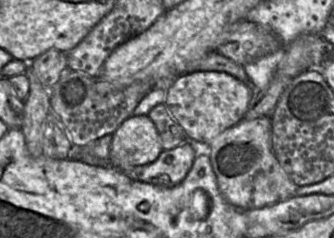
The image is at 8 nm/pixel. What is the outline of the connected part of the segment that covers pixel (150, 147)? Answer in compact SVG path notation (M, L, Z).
M131 115L112 134L108 164L126 171L154 162L163 151L156 126L148 115Z

